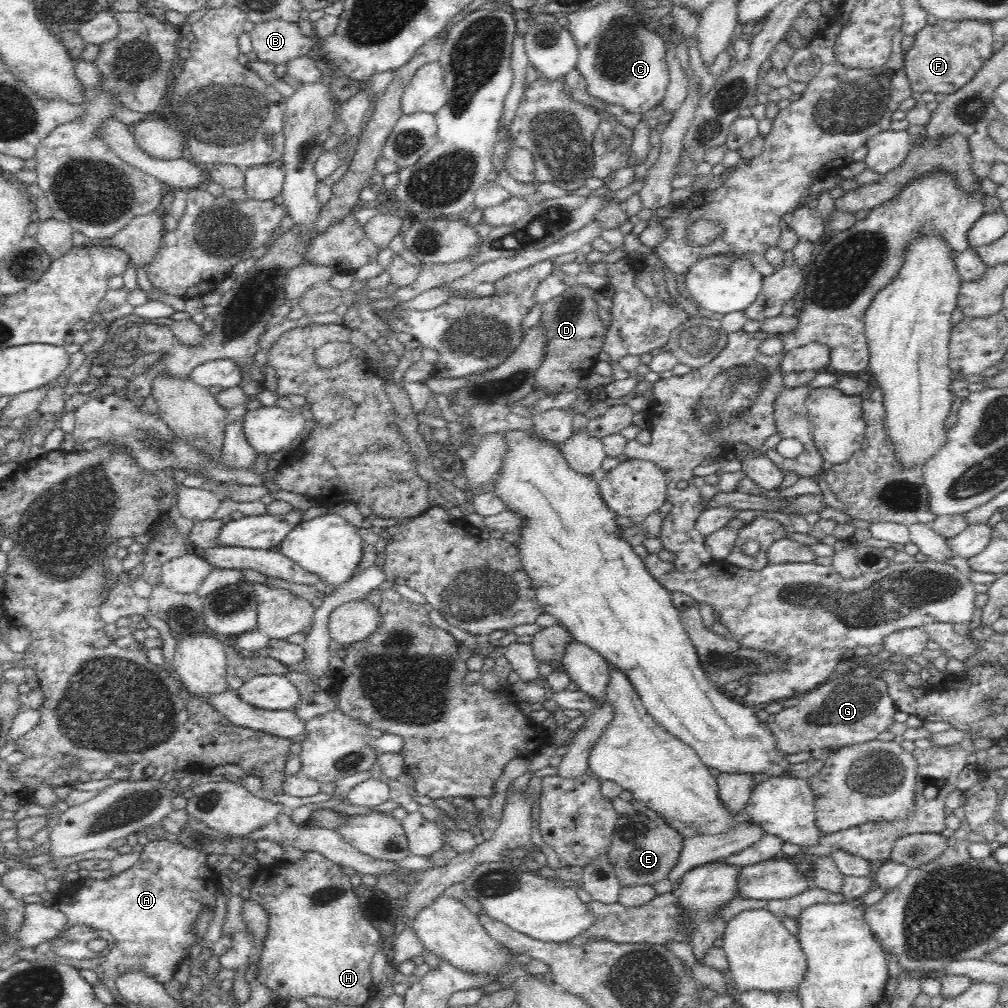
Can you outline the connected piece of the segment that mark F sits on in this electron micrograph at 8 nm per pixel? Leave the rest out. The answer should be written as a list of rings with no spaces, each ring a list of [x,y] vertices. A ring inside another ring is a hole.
[[[980,21],[937,22],[925,26],[904,58],[912,92],[952,94],[967,85],[993,55],[992,27]]]

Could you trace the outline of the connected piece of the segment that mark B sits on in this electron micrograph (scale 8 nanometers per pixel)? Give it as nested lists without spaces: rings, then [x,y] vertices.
[[[284,19],[259,22],[248,33],[252,50],[259,61],[275,65],[286,64],[298,56],[310,55],[309,51],[316,43],[313,37],[300,31],[296,22],[286,22]]]

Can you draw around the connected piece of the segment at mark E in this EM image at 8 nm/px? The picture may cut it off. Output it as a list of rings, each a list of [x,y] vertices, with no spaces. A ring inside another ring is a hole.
[[[635,811],[634,814],[619,815],[607,854],[608,863],[614,866],[621,886],[653,885],[667,878],[680,856],[684,841],[685,838],[676,829],[669,825],[658,824],[642,812]]]

